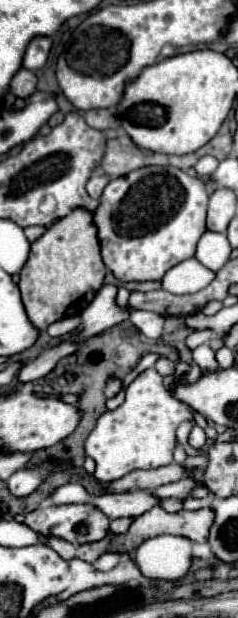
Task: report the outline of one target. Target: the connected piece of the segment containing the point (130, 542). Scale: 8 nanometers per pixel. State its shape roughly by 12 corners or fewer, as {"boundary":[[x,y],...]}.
{"boundary":[[160,505],[136,517],[124,535],[110,533],[76,557],[94,563],[104,553],[130,553],[158,535],[208,537],[210,509],[166,513]]}

